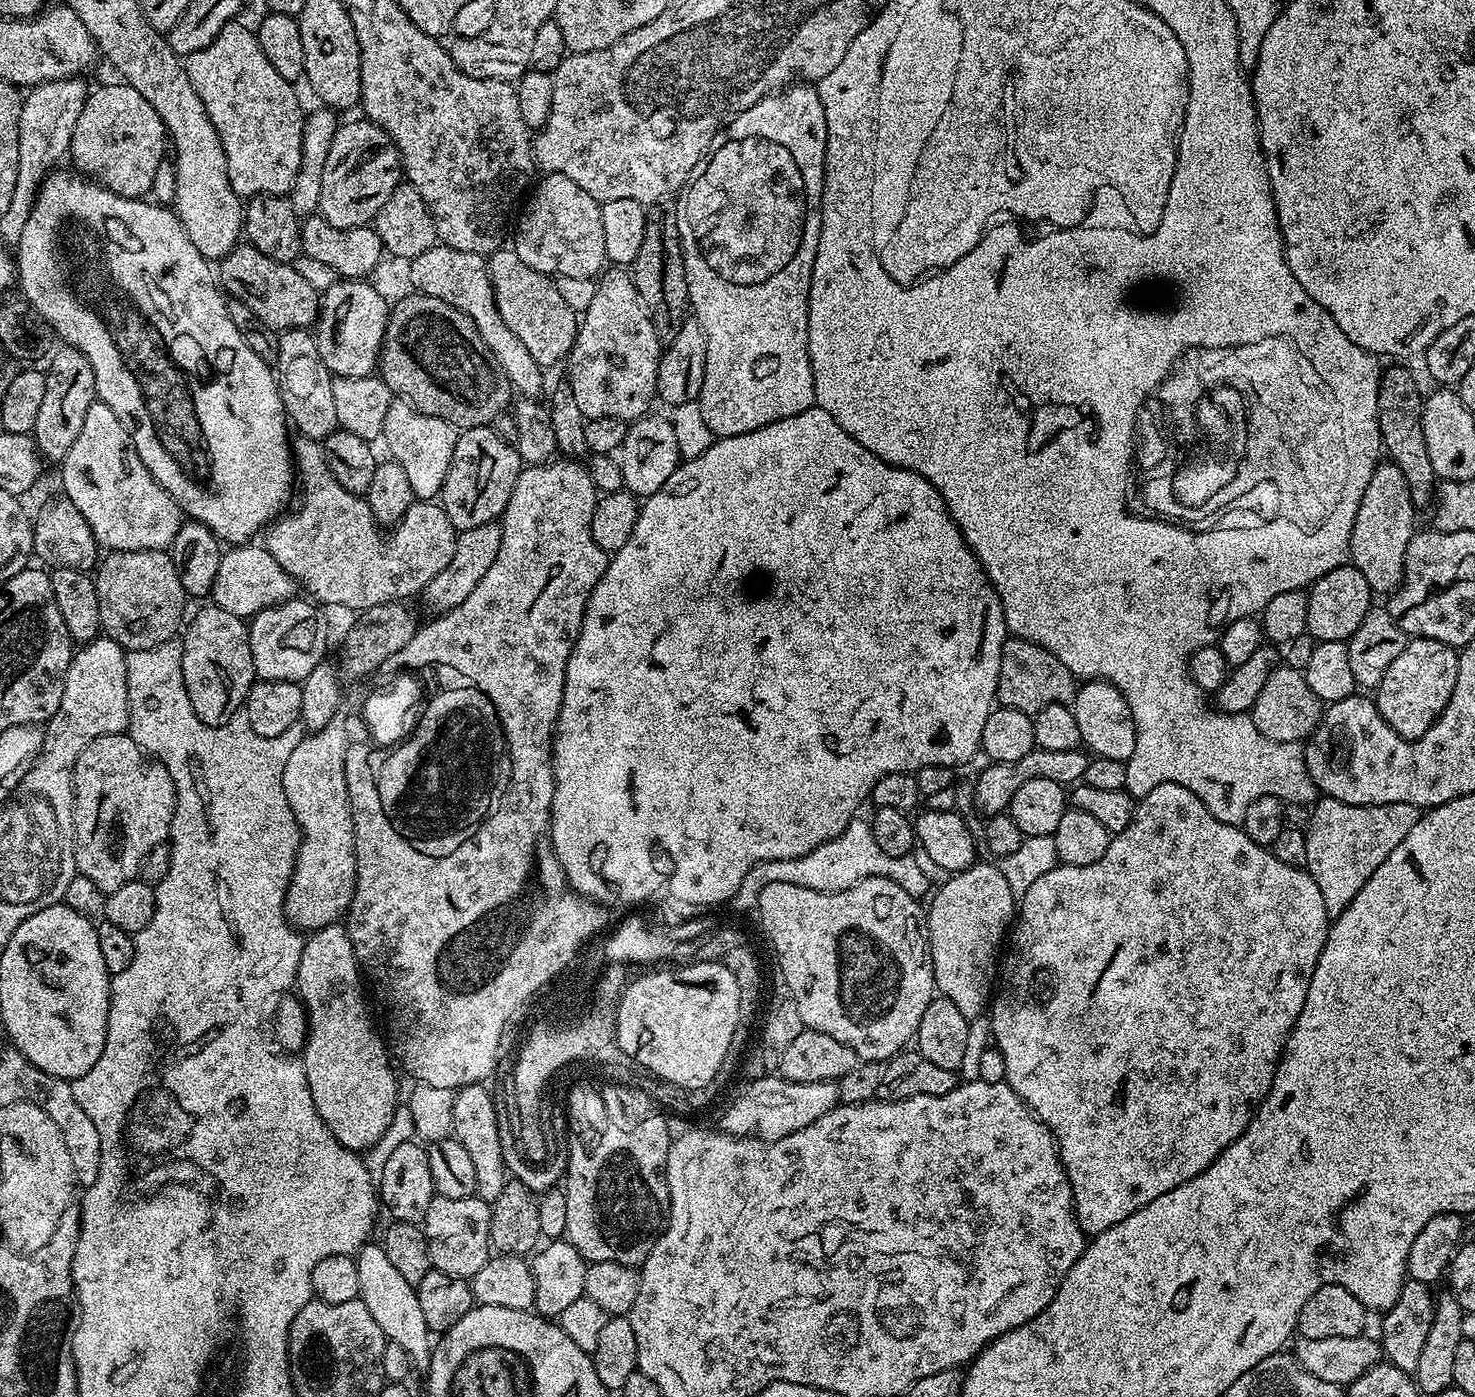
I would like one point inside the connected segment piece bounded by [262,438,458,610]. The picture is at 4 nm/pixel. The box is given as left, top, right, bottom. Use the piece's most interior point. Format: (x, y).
(321, 543)

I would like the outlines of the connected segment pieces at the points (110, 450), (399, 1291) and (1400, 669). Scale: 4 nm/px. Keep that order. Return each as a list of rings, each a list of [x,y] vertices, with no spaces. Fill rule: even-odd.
[[[97,402],[86,410],[82,430],[78,430],[74,446],[64,455],[62,467],[63,495],[82,510],[82,518],[90,522],[90,530],[101,549],[158,552],[172,545],[182,523],[181,510],[176,499],[146,470],[127,426],[110,406]]]
[[[365,1243],[356,1254],[359,1272],[360,1299],[373,1315],[375,1322],[382,1328],[385,1339],[396,1343],[411,1357],[413,1365],[420,1370],[429,1366],[432,1349],[432,1332],[426,1326],[422,1306],[418,1303],[415,1285],[407,1282],[386,1258],[383,1245]]]
[[[1421,636],[1409,639],[1404,652],[1394,658],[1390,670],[1386,670],[1386,678],[1374,690],[1376,709],[1402,739],[1422,738],[1450,702],[1459,669],[1457,649]]]

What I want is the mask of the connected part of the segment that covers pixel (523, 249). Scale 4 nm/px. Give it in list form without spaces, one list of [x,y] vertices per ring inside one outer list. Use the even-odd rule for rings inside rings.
[[[549,173],[545,175],[540,184],[529,195],[529,202],[520,218],[516,228],[516,236],[512,241],[512,247],[525,262],[526,266],[538,270],[544,275],[551,277],[580,278],[582,280],[597,277],[600,268],[607,263],[605,243],[603,241],[603,227],[600,210],[600,202],[590,197],[582,186],[570,180],[566,175]]]

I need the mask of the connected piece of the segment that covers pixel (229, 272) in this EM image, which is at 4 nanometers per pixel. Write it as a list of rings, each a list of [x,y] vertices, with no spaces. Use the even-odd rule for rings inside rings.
[[[247,242],[237,244],[229,256],[219,261],[218,284],[231,299],[245,303],[264,326],[271,328],[277,334],[285,332],[287,328],[311,329],[320,319],[321,293],[316,292],[314,286],[310,286],[310,282],[306,282],[306,278],[302,278],[302,274],[298,274],[298,270],[291,263],[271,260]]]

